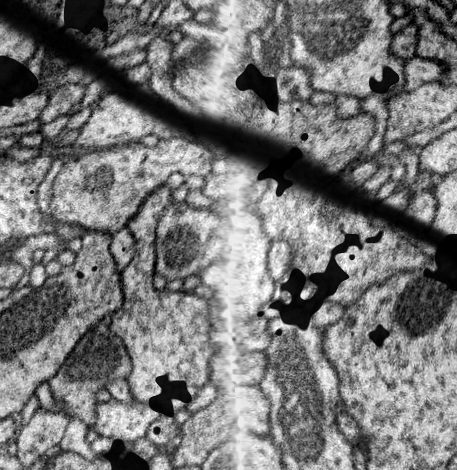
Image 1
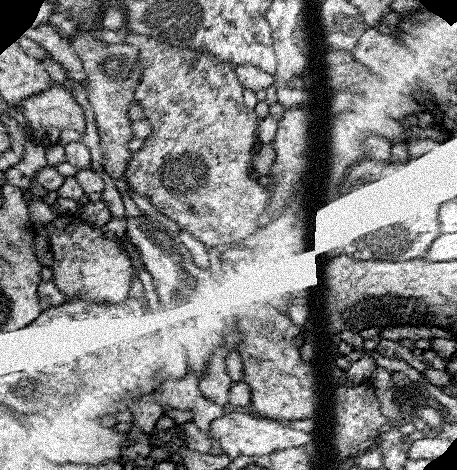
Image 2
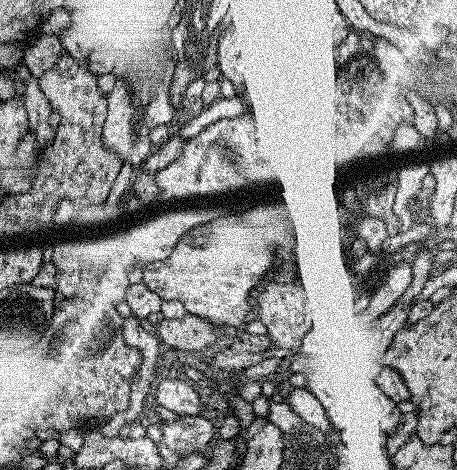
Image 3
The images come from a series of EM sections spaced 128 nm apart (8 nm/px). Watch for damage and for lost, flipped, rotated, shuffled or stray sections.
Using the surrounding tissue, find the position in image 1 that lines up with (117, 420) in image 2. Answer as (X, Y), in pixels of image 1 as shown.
(194, 35)

